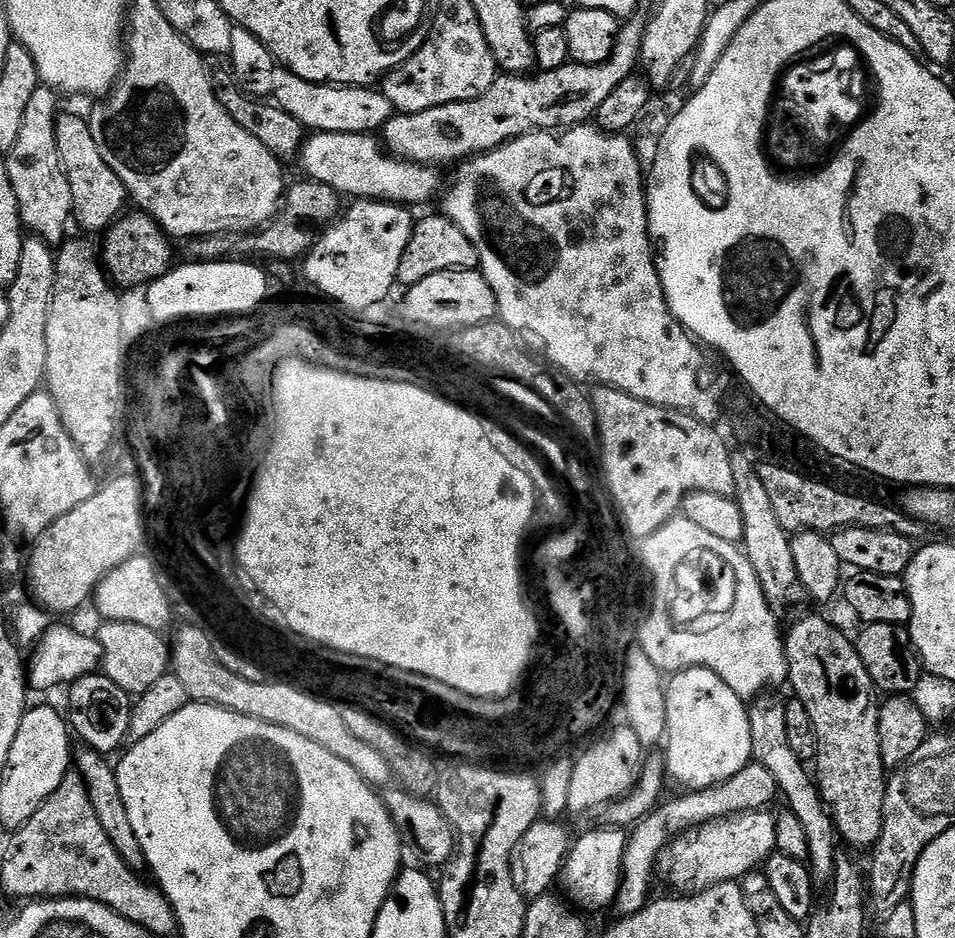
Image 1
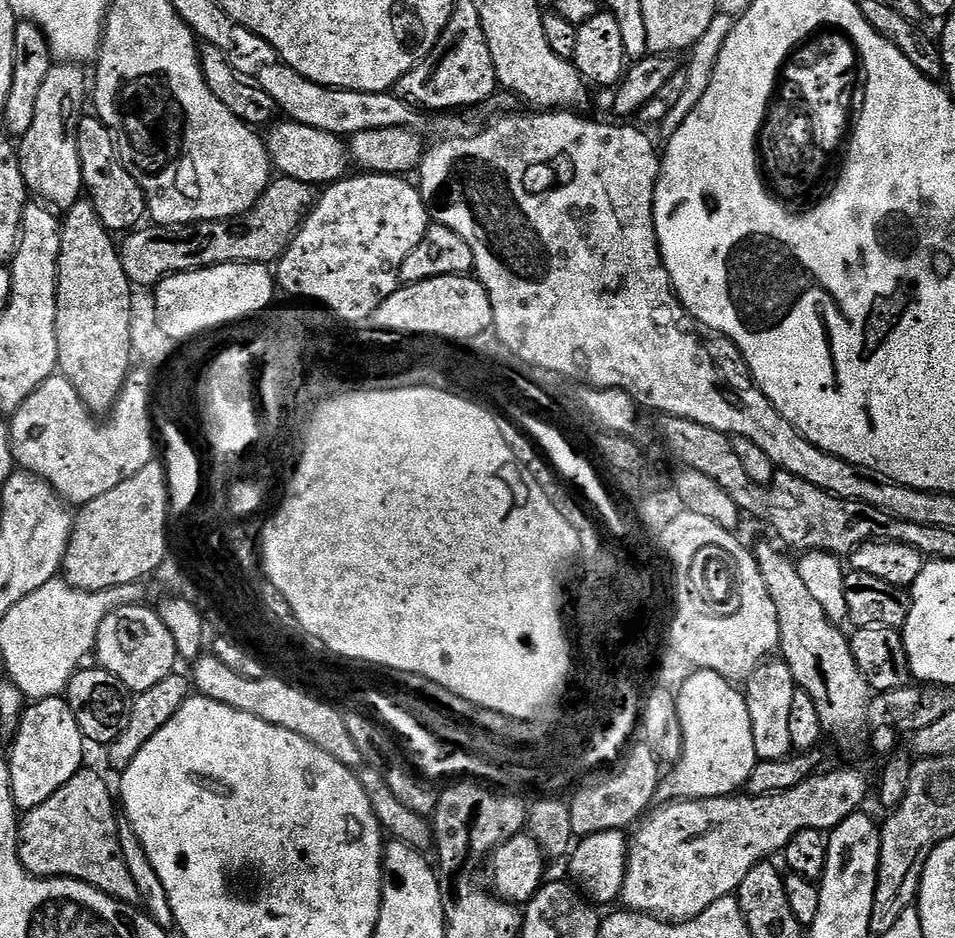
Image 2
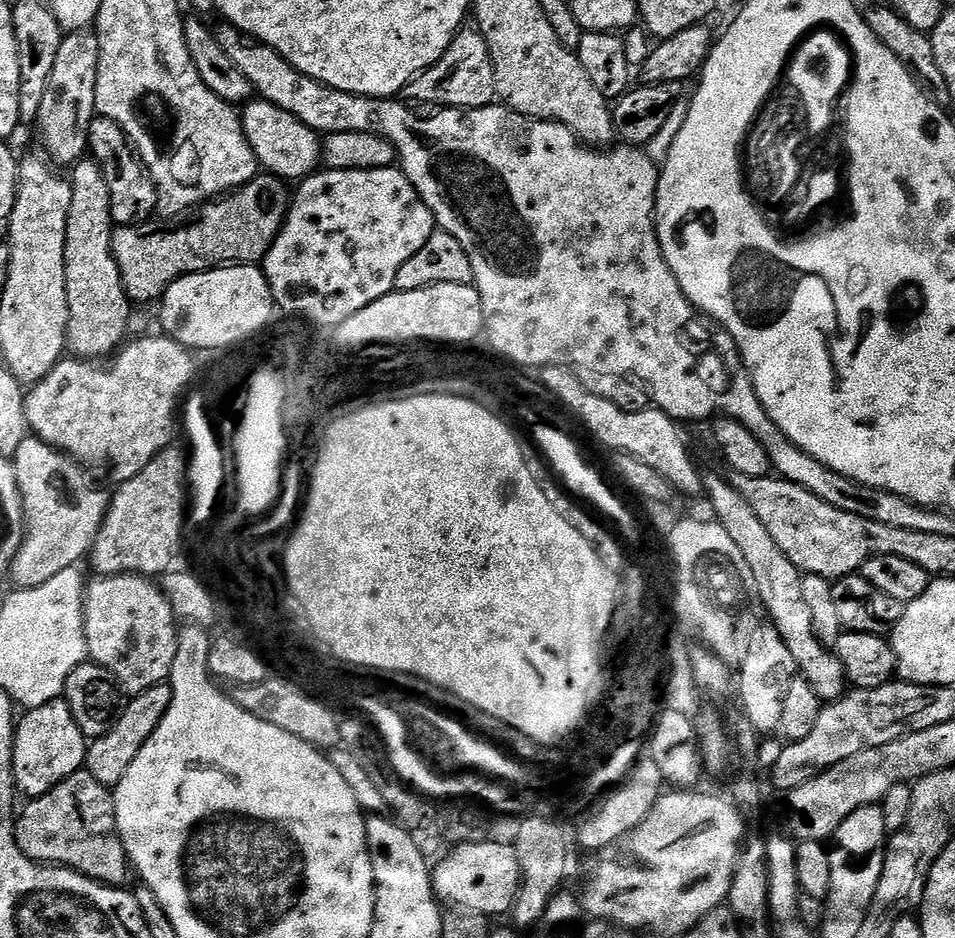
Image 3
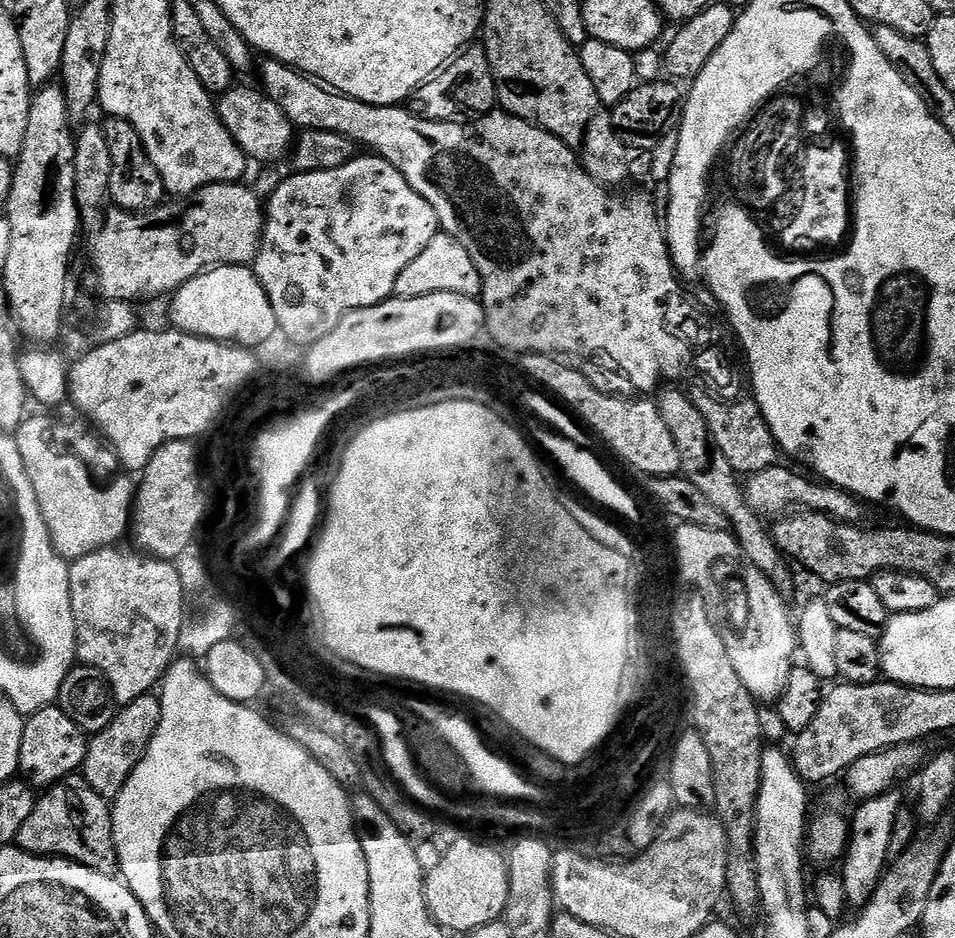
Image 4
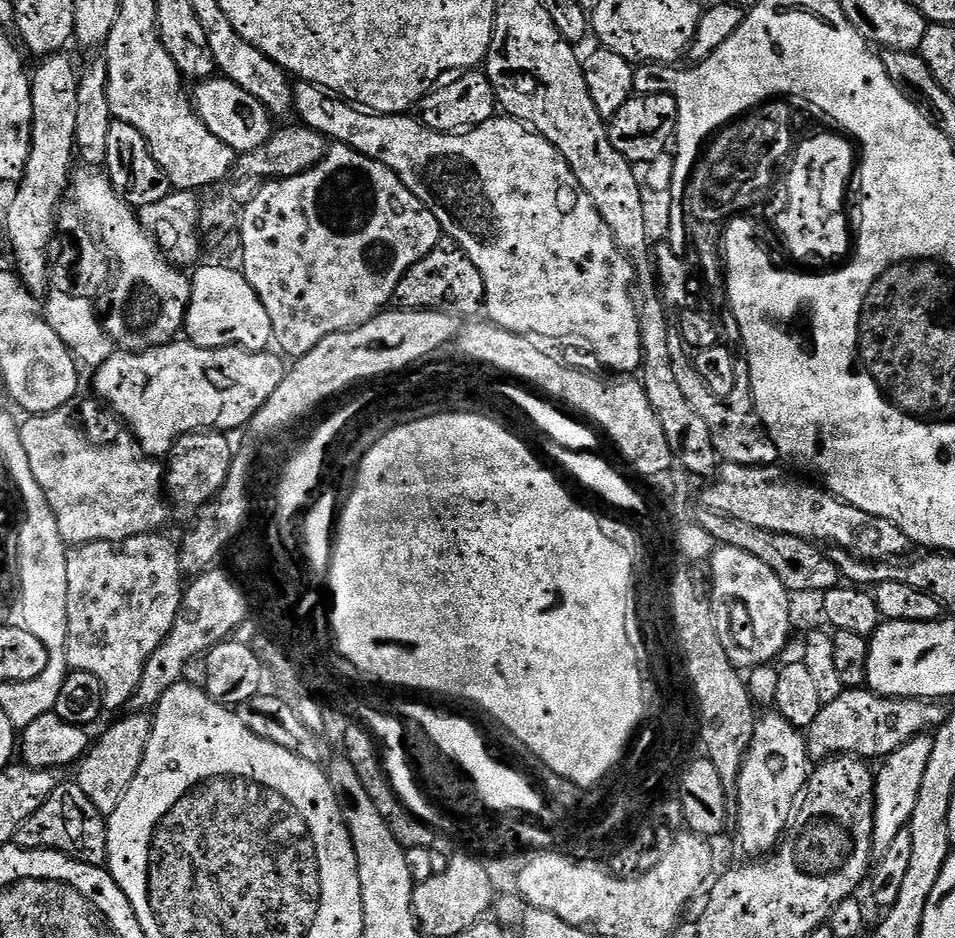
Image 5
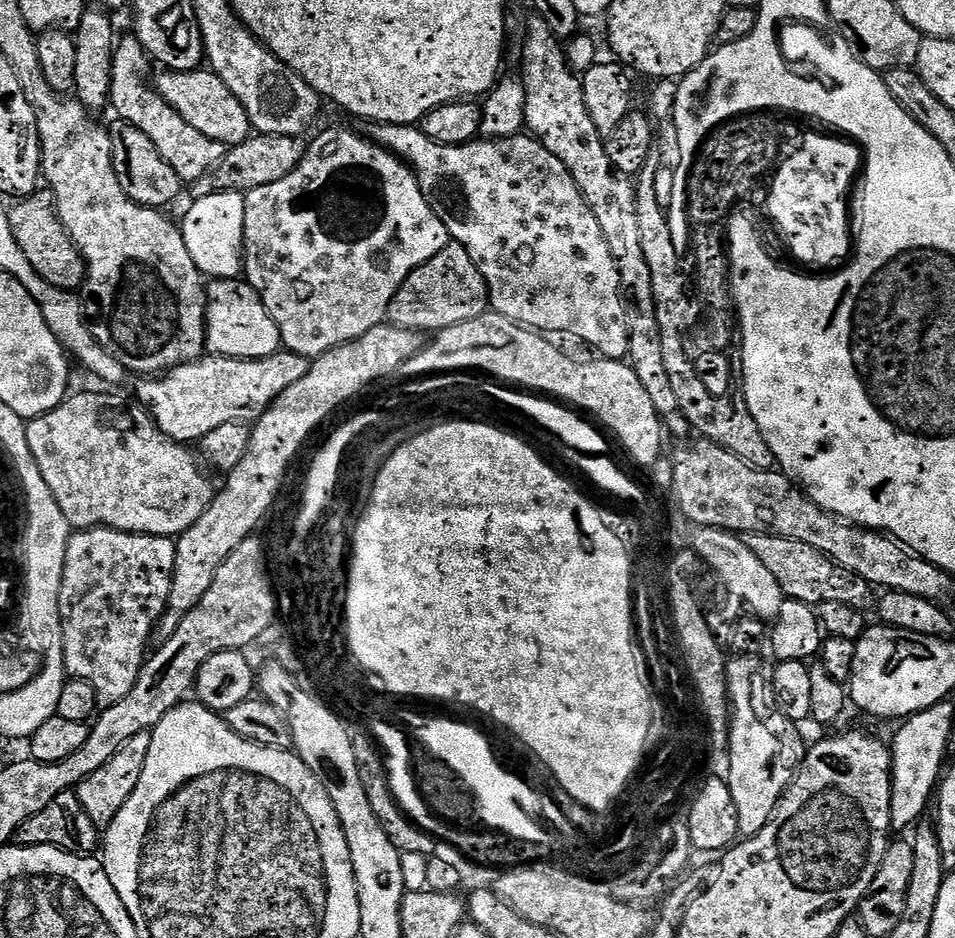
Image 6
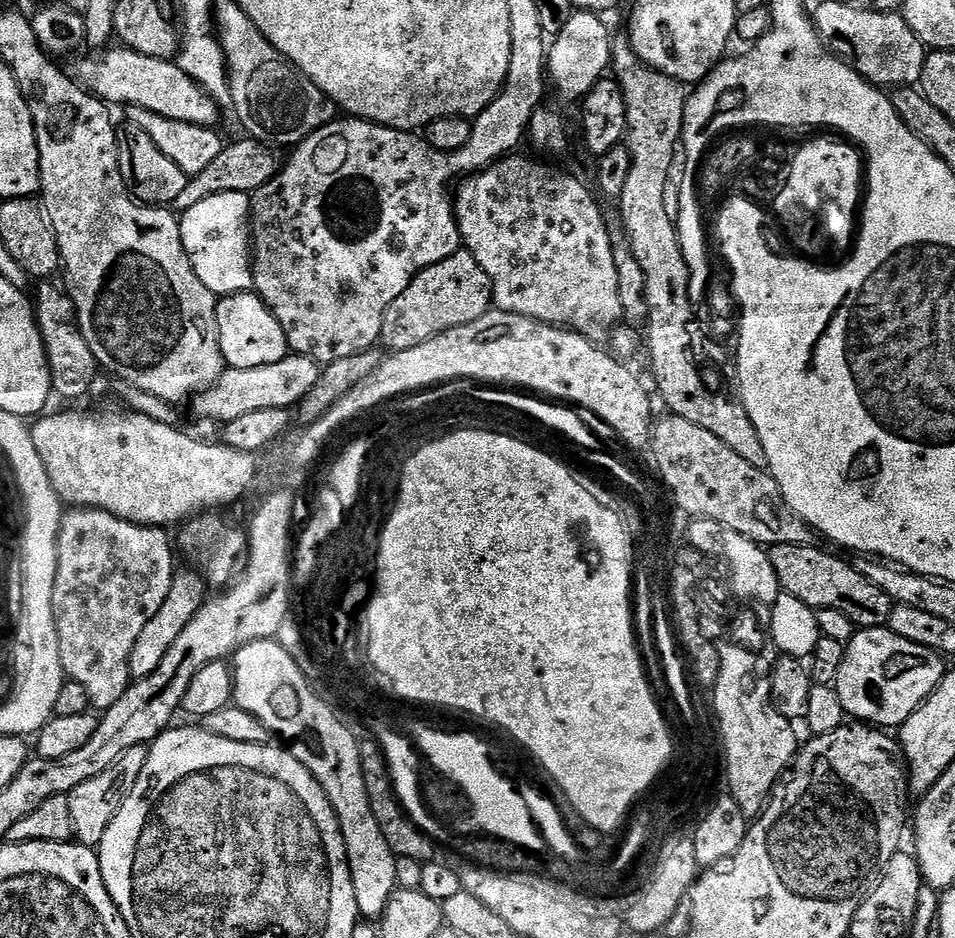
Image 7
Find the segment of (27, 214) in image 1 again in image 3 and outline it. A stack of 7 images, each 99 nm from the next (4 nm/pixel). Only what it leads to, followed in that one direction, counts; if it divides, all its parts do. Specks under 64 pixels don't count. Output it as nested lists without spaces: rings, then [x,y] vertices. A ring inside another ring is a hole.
[[[95,31],[67,33],[58,46],[50,82],[46,82],[46,95],[42,97],[42,110],[38,110],[35,127],[40,128],[43,151],[53,165],[71,166],[85,159],[88,152],[88,131],[96,111],[98,86],[98,38]]]

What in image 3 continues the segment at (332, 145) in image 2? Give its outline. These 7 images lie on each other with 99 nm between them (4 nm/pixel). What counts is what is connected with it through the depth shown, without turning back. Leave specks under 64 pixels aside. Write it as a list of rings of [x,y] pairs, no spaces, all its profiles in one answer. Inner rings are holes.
[[[256,98],[243,105],[242,119],[244,133],[261,169],[285,182],[299,182],[321,167],[321,137],[310,126],[298,122],[294,114],[286,114],[286,110],[274,106],[268,100]]]

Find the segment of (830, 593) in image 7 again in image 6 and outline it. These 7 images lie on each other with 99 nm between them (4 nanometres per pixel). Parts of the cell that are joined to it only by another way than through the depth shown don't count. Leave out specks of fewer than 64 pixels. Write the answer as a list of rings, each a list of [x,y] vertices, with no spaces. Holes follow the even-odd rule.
[[[746,532],[742,538],[746,546],[762,561],[762,566],[774,574],[778,586],[782,586],[789,601],[797,600],[800,604],[818,606],[822,602],[846,602],[846,606],[867,609],[868,599],[874,593],[873,585],[867,584],[858,574],[838,566],[826,554],[798,542],[794,538],[782,538],[765,532]]]

